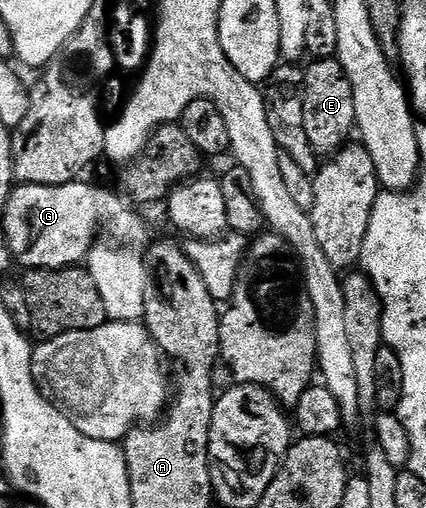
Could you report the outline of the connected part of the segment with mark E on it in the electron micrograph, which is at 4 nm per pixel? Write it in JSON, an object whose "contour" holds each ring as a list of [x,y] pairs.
{"contour":[[[312,60],[304,68],[304,109],[302,115],[306,122],[306,135],[310,137],[310,146],[321,157],[328,158],[349,143],[356,126],[354,114],[354,90],[346,70],[342,70],[340,61]]]}

